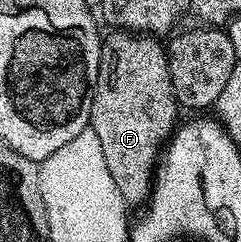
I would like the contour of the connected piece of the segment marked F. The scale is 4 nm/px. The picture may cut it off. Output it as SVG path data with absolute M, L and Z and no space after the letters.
M125 30L111 31L111 36L108 35L102 41L102 53L100 54L100 66L96 74L96 86L92 94L92 114L90 115L90 128L96 134L96 138L100 138L100 147L104 150L104 162L108 166L108 174L112 174L112 182L116 182L116 190L120 190L123 200L127 205L141 205L147 199L148 189L152 184L152 177L156 172L156 165L160 160L160 149L169 141L174 134L174 129L180 123L180 105L178 99L174 97L172 90L172 78L168 70L168 58L166 57L167 49L164 47L161 39L155 38L149 34L139 34L136 32L127 32Z

